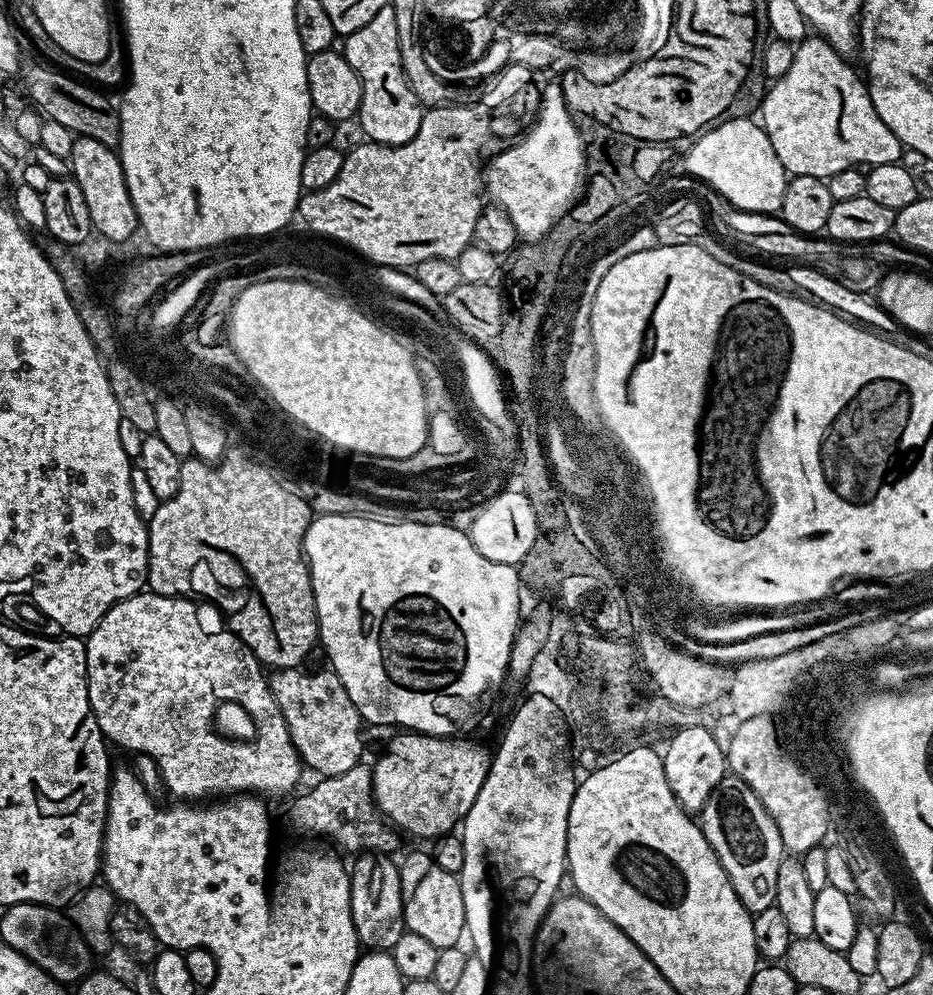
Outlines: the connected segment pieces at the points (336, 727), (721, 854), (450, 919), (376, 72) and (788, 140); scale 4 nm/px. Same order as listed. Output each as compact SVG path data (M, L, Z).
M301 667L281 668L268 676L268 685L278 702L278 710L282 710L282 718L286 718L286 726L290 730L290 738L298 750L301 761L308 764L321 777L346 774L350 766L361 763L360 756L366 748L365 737L362 735L360 712L350 702L350 694L346 694L346 686L337 678L336 673L325 670L318 674L306 673Z
M725 774L722 782L714 786L704 809L698 813L698 823L704 831L704 837L710 842L714 854L718 854L718 862L722 862L730 886L734 886L734 894L738 894L742 906L746 906L753 914L773 907L778 886L778 862L782 862L786 853L778 826L762 806L758 794L754 794L754 790L750 790L750 786L742 782L742 778Z
M427 851L412 852L398 864L400 885L402 886L402 906L404 907L404 926L407 931L422 934L426 942L435 948L454 948L465 935L464 903L462 890L455 872L442 870L438 862Z
M391 3L382 6L362 30L354 30L343 41L342 51L346 62L354 66L362 82L362 102L358 113L360 128L373 144L405 144L418 134L425 109L418 102L414 90L406 82L402 54L399 52L398 25Z
M815 34L799 41L795 50L790 70L786 70L782 78L771 81L758 111L764 133L770 138L770 146L774 146L774 154L778 154L778 162L782 162L785 173L827 178L838 170L852 168L858 159L866 159L875 165L889 163L895 157L892 155L898 149L898 141L890 126L878 118L878 110L874 110L874 102L861 73L859 76L848 65L849 61L838 55L834 46Z

